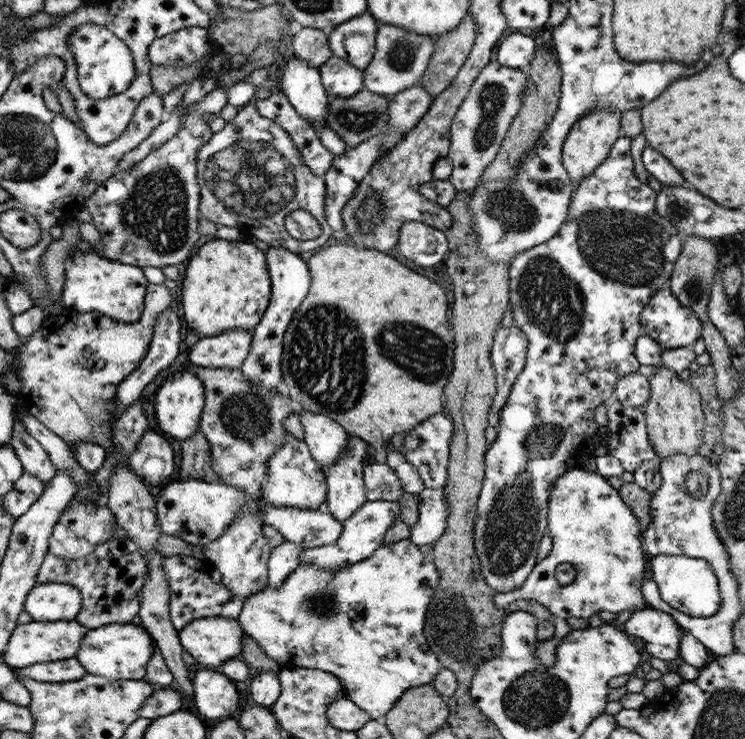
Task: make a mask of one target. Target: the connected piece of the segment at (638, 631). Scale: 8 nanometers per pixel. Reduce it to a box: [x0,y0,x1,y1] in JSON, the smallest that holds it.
[622,607,683,661]

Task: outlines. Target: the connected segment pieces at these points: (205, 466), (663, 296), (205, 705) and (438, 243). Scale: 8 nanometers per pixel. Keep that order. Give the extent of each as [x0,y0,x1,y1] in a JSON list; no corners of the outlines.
[[180,432,221,484],[640,286,703,350],[190,669,240,720],[395,221,449,268]]

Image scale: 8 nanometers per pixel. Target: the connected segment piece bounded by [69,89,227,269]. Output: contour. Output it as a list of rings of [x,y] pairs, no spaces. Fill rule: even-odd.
[[[212,90],[201,97],[198,102],[189,104],[181,114],[181,129],[173,137],[144,157],[139,163],[127,168],[124,172],[115,171],[110,179],[106,180],[87,200],[85,216],[92,221],[100,233],[102,250],[85,242],[82,236],[78,244],[70,249],[72,258],[75,252],[94,252],[100,258],[116,260],[121,264],[135,265],[142,269],[144,266],[164,268],[184,262],[196,242],[200,240],[198,232],[198,204],[200,204],[200,185],[196,180],[196,146],[202,146],[211,139],[213,132],[209,123],[204,119],[205,114],[219,114],[227,104],[227,96],[222,90]]]

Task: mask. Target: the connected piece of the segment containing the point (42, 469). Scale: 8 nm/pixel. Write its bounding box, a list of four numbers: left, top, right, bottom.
[10,420,58,490]

